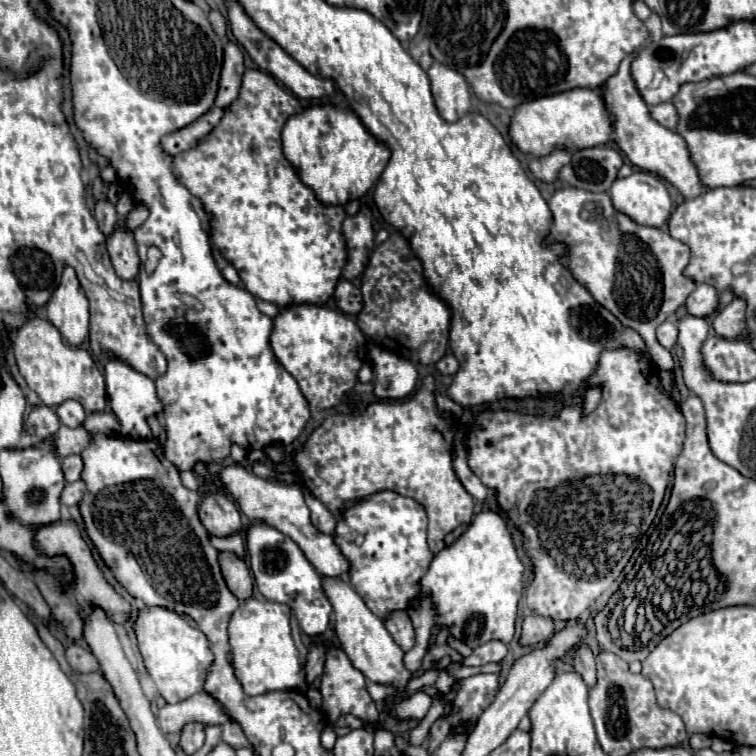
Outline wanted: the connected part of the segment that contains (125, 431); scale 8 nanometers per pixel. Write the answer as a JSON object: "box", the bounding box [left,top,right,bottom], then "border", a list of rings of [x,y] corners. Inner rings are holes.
{"box":[105,360,165,440],"border":[[[109,360],[109,362],[105,362],[105,384],[107,384],[111,408],[121,424],[121,434],[135,438],[135,440],[141,440],[141,438],[149,440],[151,428],[149,428],[147,420],[165,410],[163,400],[155,392],[155,382],[151,378],[147,378],[145,374],[135,372],[131,366],[127,366],[121,360]]]}

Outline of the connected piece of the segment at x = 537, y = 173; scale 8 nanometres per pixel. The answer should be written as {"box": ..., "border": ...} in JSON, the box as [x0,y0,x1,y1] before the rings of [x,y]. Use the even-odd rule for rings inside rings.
{"box":[529,150,571,182],"border":[[[553,150],[547,156],[541,158],[531,158],[529,160],[529,170],[537,180],[543,182],[553,182],[561,170],[561,166],[569,164],[571,154],[567,150]]]}

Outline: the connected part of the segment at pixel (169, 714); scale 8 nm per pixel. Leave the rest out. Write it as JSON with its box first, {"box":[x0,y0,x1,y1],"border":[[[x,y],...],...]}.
{"box":[157,692,229,734],"border":[[[197,692],[195,696],[177,704],[165,704],[157,714],[157,724],[165,734],[181,732],[181,728],[187,722],[203,722],[203,724],[221,726],[227,720],[229,718],[223,706],[207,692]]]}

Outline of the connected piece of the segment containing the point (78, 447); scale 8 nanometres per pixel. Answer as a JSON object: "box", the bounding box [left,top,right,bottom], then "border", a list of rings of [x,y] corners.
{"box":[49,424,89,458],"border":[[[63,424],[59,430],[49,438],[53,442],[53,448],[59,458],[65,458],[69,454],[79,454],[85,444],[89,442],[89,432],[85,428],[65,428]]]}

